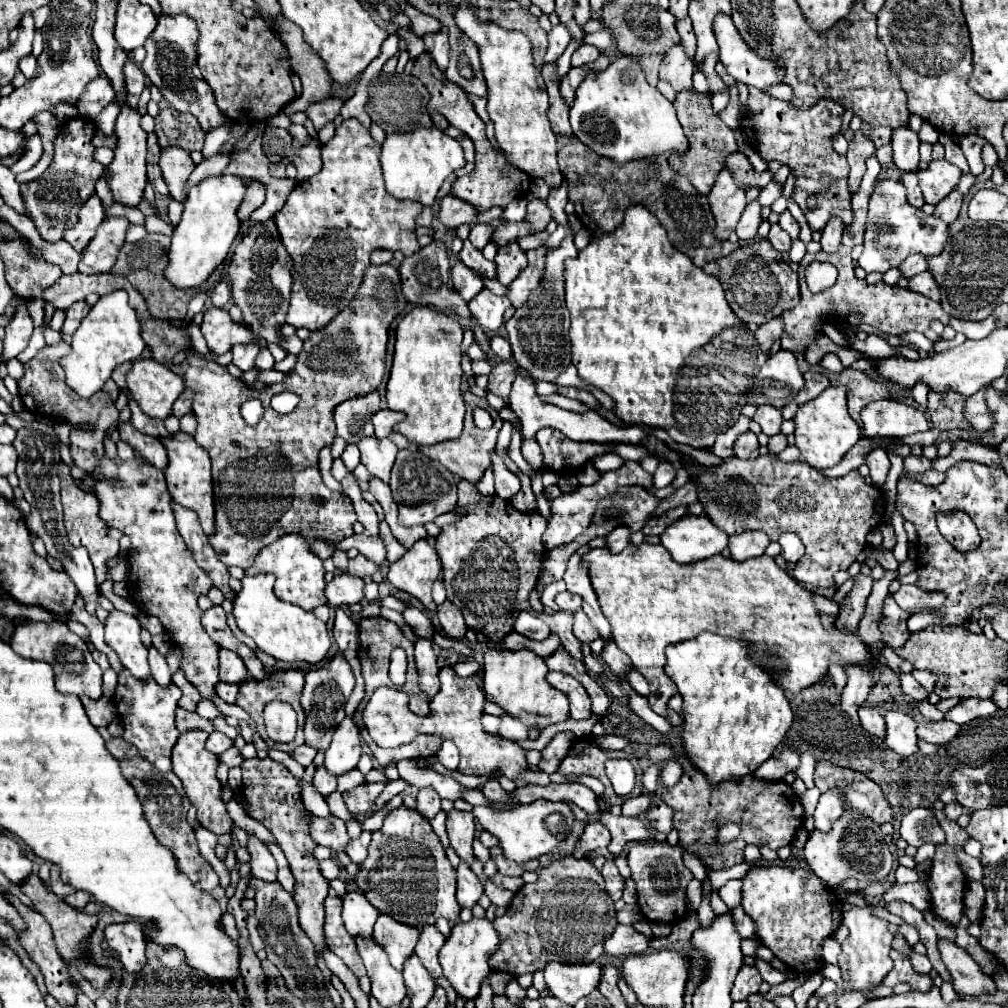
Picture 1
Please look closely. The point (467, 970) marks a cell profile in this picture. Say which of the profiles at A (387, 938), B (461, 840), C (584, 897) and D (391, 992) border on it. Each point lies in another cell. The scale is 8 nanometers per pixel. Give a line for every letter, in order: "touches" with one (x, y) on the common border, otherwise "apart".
A: apart
B: apart
C: touches (497, 946)
D: apart

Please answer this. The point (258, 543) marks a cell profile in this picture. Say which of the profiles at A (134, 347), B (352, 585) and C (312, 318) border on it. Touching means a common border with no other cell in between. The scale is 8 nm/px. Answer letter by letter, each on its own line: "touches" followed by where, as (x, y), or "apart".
A: touches (132, 308)
B: apart
C: touches (345, 306)

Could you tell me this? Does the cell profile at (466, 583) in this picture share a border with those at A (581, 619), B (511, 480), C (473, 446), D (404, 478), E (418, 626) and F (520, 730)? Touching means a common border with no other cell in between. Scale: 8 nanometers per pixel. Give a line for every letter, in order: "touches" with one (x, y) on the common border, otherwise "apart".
A: apart
B: touches (501, 497)
C: touches (467, 480)
D: touches (457, 495)
E: apart
F: apart

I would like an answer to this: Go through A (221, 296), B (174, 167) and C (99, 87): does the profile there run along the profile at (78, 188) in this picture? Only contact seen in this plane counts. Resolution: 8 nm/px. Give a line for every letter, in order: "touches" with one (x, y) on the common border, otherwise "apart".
A: apart
B: apart
C: touches (86, 118)

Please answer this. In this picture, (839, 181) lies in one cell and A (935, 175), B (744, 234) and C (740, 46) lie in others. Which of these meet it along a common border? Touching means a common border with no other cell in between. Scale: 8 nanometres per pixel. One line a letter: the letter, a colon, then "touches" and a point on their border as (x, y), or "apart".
A: apart
B: apart
C: touches (756, 88)

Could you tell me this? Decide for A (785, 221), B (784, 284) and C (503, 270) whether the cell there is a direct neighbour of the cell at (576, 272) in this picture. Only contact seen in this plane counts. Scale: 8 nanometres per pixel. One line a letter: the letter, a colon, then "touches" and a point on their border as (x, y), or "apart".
A: apart
B: touches (724, 295)
C: apart

